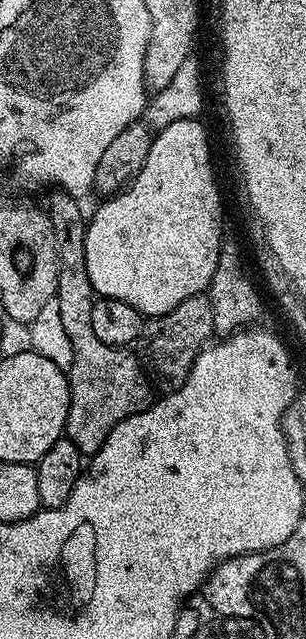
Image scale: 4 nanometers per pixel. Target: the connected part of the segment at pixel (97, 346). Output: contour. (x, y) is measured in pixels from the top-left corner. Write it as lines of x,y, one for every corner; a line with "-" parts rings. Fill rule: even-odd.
54,190
50,205
44,211
52,222
52,230
58,247
58,285
54,298
60,306
60,319
72,342
72,366
70,377
70,405
66,419
65,439
72,441
83,457
93,457
104,446
108,434
124,418
140,414
152,403
152,385
143,369
142,361
129,347
104,346
92,331
92,306
96,293
88,278
84,262
84,238
87,217
82,217
79,197
61,190

